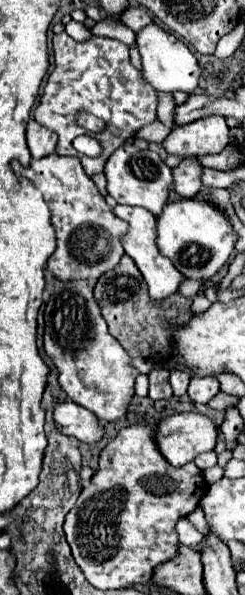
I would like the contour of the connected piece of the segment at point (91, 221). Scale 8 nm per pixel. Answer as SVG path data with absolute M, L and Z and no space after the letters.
M47 154L39 160L31 160L27 168L21 168L21 174L25 174L25 178L41 190L51 210L51 222L57 232L57 248L47 260L47 268L53 278L63 282L79 278L95 280L119 264L125 254L123 236L129 226L125 220L115 216L113 208L99 194L95 182L81 168L79 158Z

